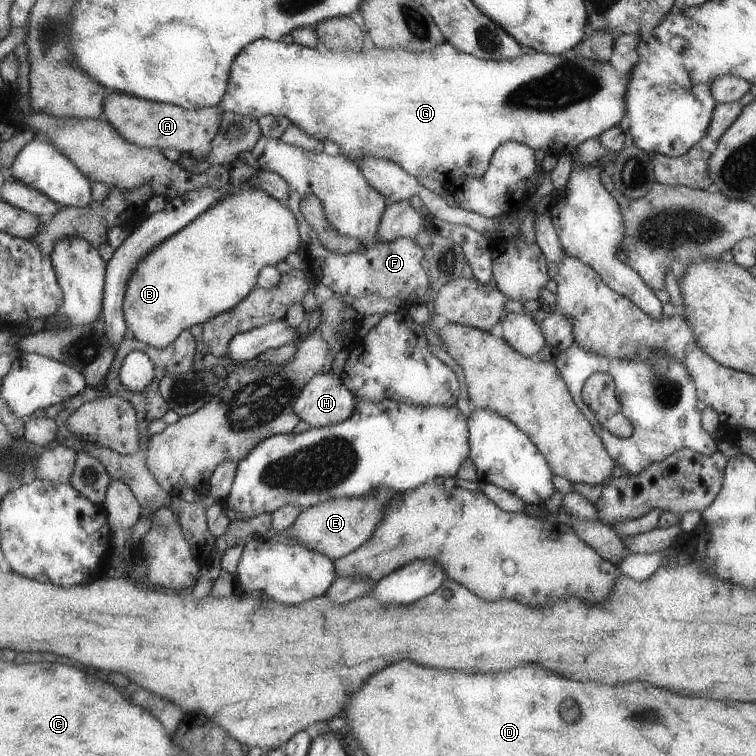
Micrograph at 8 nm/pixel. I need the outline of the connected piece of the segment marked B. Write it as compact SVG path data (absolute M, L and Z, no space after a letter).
M237 157L230 166L230 179L234 186L232 192L228 192L228 196L224 196L208 211L202 212L182 230L160 242L150 254L142 258L142 262L132 272L124 310L128 331L135 340L165 348L185 329L203 324L236 307L236 304L251 295L251 291L258 285L259 273L265 267L276 267L288 254L298 253L302 241L299 226L302 222L296 220L295 214L282 201L275 200L262 188L248 186L250 178L254 178L258 171L248 166L244 160Z

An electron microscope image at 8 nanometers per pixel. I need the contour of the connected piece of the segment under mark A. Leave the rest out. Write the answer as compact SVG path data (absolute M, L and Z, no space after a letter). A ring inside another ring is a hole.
M110 91L107 96L104 118L132 144L142 148L174 149L180 153L192 154L202 160L212 150L212 140L222 126L224 110L218 106L184 110L174 104L152 102L126 92Z

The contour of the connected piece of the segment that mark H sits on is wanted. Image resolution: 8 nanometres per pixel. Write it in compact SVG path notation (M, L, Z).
M322 372L308 380L296 400L295 412L300 421L320 428L350 418L357 403L355 394L343 384L340 376Z

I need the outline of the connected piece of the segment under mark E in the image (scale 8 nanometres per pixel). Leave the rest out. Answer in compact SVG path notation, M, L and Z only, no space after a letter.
M376 490L372 496L366 498L340 498L312 506L298 514L296 521L286 529L286 538L292 538L300 542L300 546L318 552L332 561L340 559L359 548L375 532L376 524L384 516L382 508L386 508L393 494L392 490Z

